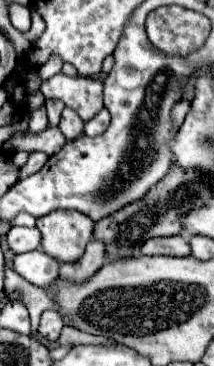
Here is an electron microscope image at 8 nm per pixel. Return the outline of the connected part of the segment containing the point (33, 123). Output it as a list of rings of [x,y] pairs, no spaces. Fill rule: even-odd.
[[[40,108],[40,110],[36,110],[36,112],[32,112],[32,116],[30,116],[30,132],[32,134],[38,134],[38,132],[42,132],[44,128],[46,128],[46,124],[48,124],[48,118],[46,118],[46,108]]]

